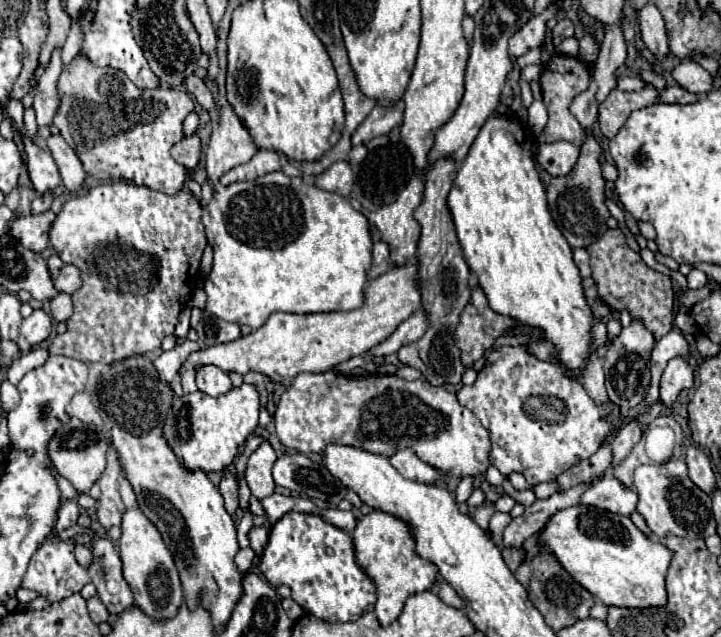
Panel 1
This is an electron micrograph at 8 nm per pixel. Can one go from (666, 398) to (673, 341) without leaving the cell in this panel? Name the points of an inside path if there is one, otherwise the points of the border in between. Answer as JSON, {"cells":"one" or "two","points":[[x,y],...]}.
{"cells":"two","points":[[659,404],[660,378],[670,360],[682,357],[696,370]]}

